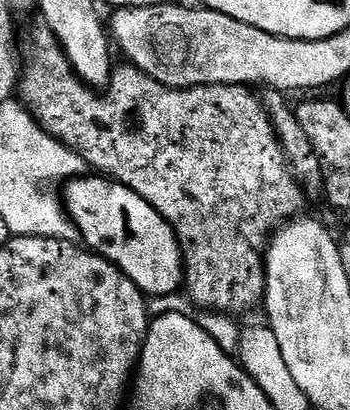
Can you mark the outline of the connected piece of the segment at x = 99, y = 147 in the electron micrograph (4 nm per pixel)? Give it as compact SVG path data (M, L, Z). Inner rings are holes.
M39 27L34 33L34 42L30 45L30 57L28 53L28 60L25 62L20 78L20 100L44 129L48 130L56 140L63 141L69 149L76 150L93 170L105 175L111 181L119 181L121 185L136 191L136 195L144 198L174 229L184 258L184 289L195 306L202 311L227 315L239 315L238 313L244 312L245 309L254 309L257 305L259 308L263 304L266 295L266 262L262 252L267 248L272 234L279 228L280 223L295 220L303 212L301 209L305 207L308 200L307 194L291 173L290 164L286 162L286 157L282 153L278 132L275 131L274 123L270 120L270 112L267 111L263 98L257 97L254 93L257 92L245 85L197 85L191 89L173 89L152 79L147 73L129 63L122 63L119 69L117 66L110 74L110 84L105 86L104 91L98 92L91 86L85 85L76 76L74 68L70 66L70 61L66 57L66 52L62 50L62 44L45 27Z

